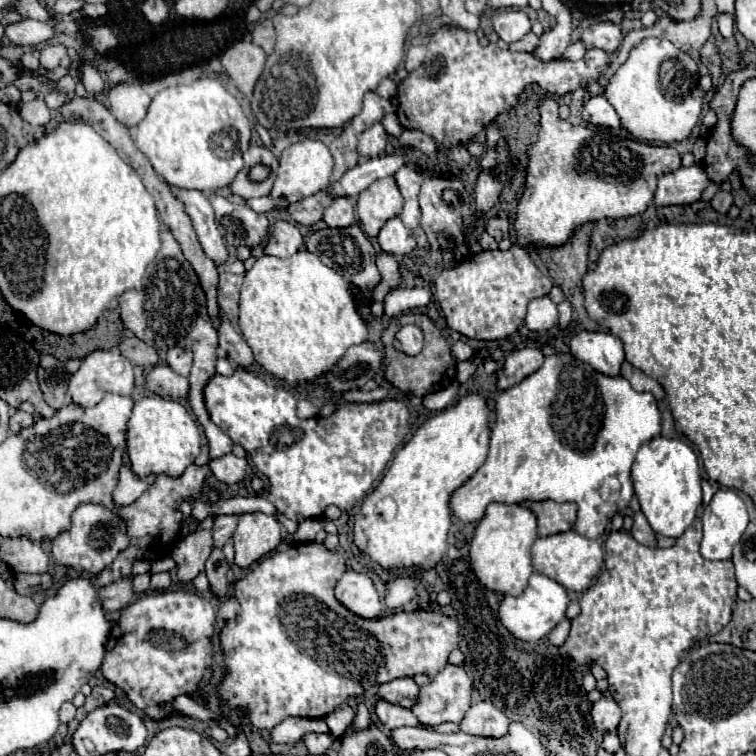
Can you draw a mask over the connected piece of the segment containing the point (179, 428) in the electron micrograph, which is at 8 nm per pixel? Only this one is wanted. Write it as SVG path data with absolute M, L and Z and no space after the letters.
M154 395L134 403L134 411L128 421L126 443L130 467L138 477L146 477L150 473L166 473L170 477L178 477L190 463L194 463L200 453L200 431L194 417L180 401Z

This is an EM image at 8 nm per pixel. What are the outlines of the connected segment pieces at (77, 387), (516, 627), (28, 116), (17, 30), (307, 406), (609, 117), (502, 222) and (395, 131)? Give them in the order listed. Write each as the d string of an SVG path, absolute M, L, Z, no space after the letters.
M94 351L86 359L82 359L80 369L70 375L68 379L68 393L75 404L82 407L92 407L96 405L104 393L116 393L116 395L132 395L134 389L134 375L132 375L132 365L130 361L120 355L118 351Z
M532 573L530 577L530 583L528 587L524 589L522 595L514 597L514 595L504 595L504 599L500 601L500 607L498 607L498 617L502 621L502 625L520 641L538 641L542 639L544 635L548 635L564 617L566 617L566 607L570 603L570 597L568 597L568 591L552 581L550 577L546 575L540 575L540 573Z
M40 97L30 103L20 103L18 111L24 117L24 121L28 121L30 125L48 125L52 119L50 109L46 107L46 103Z
M24 19L20 23L12 23L6 27L6 35L14 45L38 45L56 35L54 27L42 21Z
M300 399L298 401L298 417L300 419L310 419L310 417L316 417L318 415L318 407L312 405L308 399Z
M602 95L590 97L584 103L582 117L584 117L584 121L588 121L592 125L604 125L604 127L612 127L612 129L618 129L620 127L618 113L614 111L614 107Z
M490 217L486 221L486 231L496 239L502 241L508 237L508 219L506 217Z
M394 113L386 115L386 117L382 119L382 125L384 125L384 129L386 129L392 137L400 137L402 125L400 125L397 115L394 115Z

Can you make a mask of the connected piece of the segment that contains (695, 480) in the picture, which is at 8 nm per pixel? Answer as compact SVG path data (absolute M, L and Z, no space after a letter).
M654 437L652 441L640 447L630 477L634 493L640 501L640 509L646 515L650 527L666 537L680 537L694 521L696 509L702 503L700 467L692 447L688 447L680 439Z

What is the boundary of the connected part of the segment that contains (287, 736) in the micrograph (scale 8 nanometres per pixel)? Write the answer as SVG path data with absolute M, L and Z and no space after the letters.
M286 717L282 723L278 723L272 731L270 737L274 743L296 743L300 741L306 733L316 731L316 733L328 733L328 727L322 719L302 719L302 717Z

